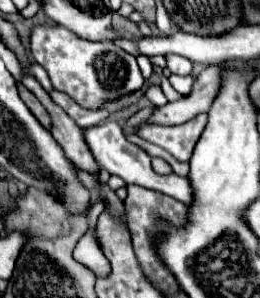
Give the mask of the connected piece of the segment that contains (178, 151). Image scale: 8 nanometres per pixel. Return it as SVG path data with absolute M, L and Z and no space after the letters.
M201 113L193 121L187 121L181 125L145 123L137 129L137 135L153 145L163 147L177 161L189 161L193 147L199 141L205 125L207 125L207 113Z

